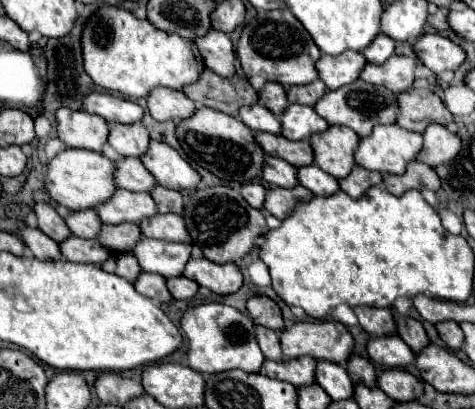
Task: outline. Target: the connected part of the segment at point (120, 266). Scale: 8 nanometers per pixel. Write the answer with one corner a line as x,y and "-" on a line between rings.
112,253
102,265
100,269
108,271
108,273
114,273
130,283
134,283
134,279
138,277
138,273
142,271
136,257
132,253

